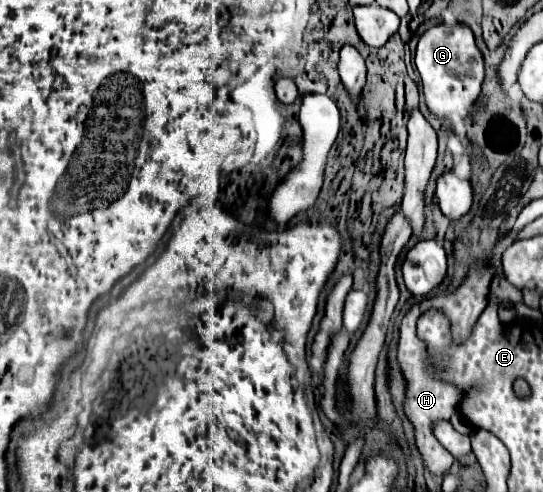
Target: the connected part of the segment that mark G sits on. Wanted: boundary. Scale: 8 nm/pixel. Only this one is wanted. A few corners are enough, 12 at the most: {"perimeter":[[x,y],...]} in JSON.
{"perimeter":[[440,23],[418,41],[430,111],[466,119],[484,59],[466,23]]}

